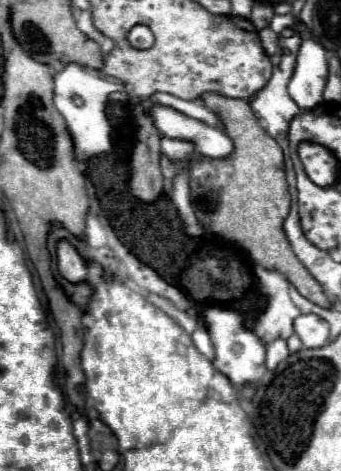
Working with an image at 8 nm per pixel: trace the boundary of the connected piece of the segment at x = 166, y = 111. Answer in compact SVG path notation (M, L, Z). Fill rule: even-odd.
M152 105L148 113L160 137L190 141L200 155L224 159L234 149L234 143L230 143L230 139L226 139L226 135L222 135L220 129L190 119L172 107Z

